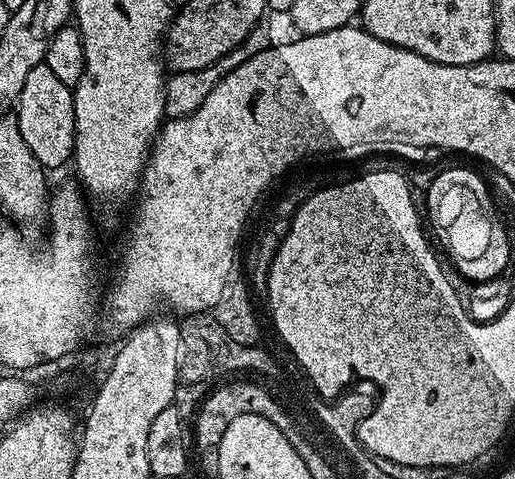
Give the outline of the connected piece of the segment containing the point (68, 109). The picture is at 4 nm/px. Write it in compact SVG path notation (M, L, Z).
M42 62L29 70L16 100L20 134L40 165L47 169L62 167L74 157L74 92L64 85Z

